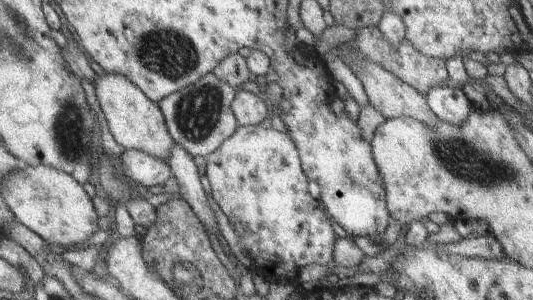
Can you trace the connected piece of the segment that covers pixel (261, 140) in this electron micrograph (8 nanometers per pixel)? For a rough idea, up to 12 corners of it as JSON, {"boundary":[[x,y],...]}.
{"boundary":[[238,126],[205,158],[211,195],[271,272],[334,259],[299,149]]}

